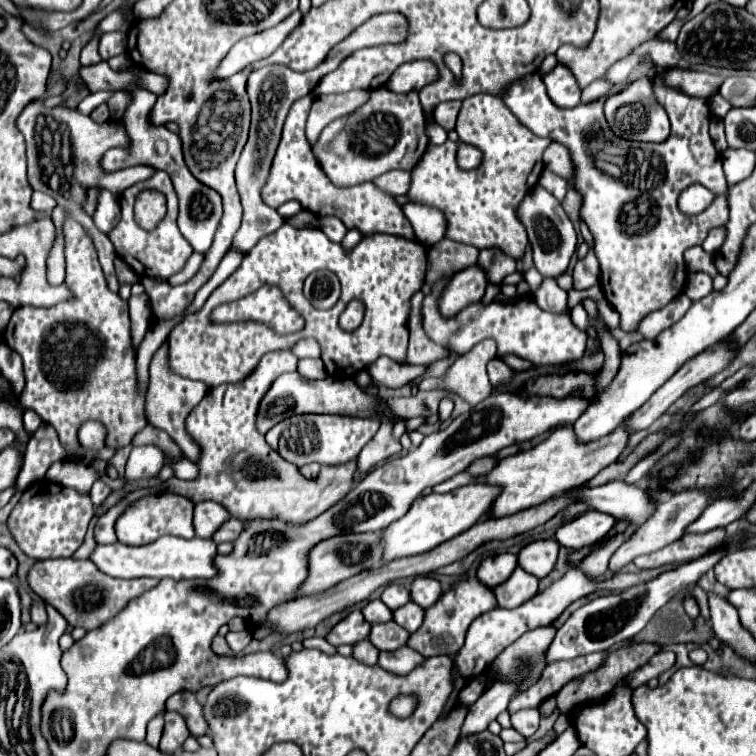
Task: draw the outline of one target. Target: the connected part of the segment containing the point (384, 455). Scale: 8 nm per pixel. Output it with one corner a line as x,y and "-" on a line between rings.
382,424
378,428
376,436
372,438
372,442
360,452
360,456
358,456
358,472
360,474
370,472
372,468
376,468
378,464
396,456
402,450
400,442
396,442
390,432
392,432
392,424

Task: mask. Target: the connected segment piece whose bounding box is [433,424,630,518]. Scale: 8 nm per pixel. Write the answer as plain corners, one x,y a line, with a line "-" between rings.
572,424
560,426
556,428
544,442
540,442
538,446
526,450
526,452
518,452
514,456
502,458
488,474
482,476
472,476
470,472
460,472
456,476
452,476
452,480
446,480
442,484
436,484
433,487
434,492
450,492
454,488
460,486
468,486
468,484
492,484
492,486
500,486
500,496
492,502
492,508
484,514
484,518
488,516
508,516
508,514
516,514
520,510
538,506
566,490
572,490
580,484
584,484
586,480
590,480
592,476
596,476
604,466
612,464
618,460
620,452
626,446
628,440
628,432
622,428
622,424
610,432
608,436
594,440
590,444
580,444
574,436

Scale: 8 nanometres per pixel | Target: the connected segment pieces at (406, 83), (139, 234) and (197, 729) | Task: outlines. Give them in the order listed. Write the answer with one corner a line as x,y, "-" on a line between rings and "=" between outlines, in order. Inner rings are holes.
408,62
400,66
392,78
388,80
388,88
392,92
410,92
410,90
420,90
424,84
432,82
438,78
438,70
430,62
=
154,170
154,176
148,178
148,180
142,180
130,188
126,188
122,194
120,194
120,208
122,208
122,218
118,222
118,226
108,234
108,238
112,240
114,248
116,248
116,254
128,262
132,266
132,270
138,274
138,276
150,276
150,278
162,278
162,280
168,280
168,276
180,272
180,268
184,268
184,264
188,262
188,256
192,256
192,246
188,244
188,240
180,234
178,226
176,226
176,216
178,216
178,198
176,198
176,192
174,192
174,186
172,186
172,180
166,172
160,172
160,170
-
146,188
156,188
160,192
170,192
170,210
166,214
166,218
156,226
156,230
152,232
146,232
142,230
136,222
134,222
134,214
132,214
132,206
134,206
134,200
136,200
136,194
140,190
146,190
=
176,692
166,700
166,710
180,712
188,724
188,730
194,738
200,738
208,732
208,722
204,720
202,704
192,692

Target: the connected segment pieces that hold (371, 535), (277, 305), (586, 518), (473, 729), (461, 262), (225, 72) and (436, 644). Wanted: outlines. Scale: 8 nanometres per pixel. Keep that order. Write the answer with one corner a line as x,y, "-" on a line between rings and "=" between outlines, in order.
364,532
364,534
340,534
332,536
328,540
322,540
308,552
308,580
300,586
300,596
312,596
318,592
324,592
332,588
334,584
362,572
368,568
378,568
382,550
380,550
380,534
376,532
=
262,286
254,294
218,306
210,320
214,324
222,322
262,322
276,334
290,334
304,326
304,320
290,308
282,292
274,286
=
588,510
582,516
574,518
572,522
560,526
556,530
556,542
566,548
586,548
594,546
596,542
604,540
608,532
612,530
612,524
616,524
614,516
=
496,682
494,686
488,686
486,692
470,706
468,716
460,730
460,738
486,730
488,724
508,708
514,690
516,690
514,684
506,684
506,682
=
440,240
428,248
428,269
425,282
432,284
436,278
444,274
454,274
478,262
478,248
470,244
460,244
454,240
=
280,24
280,26
274,26
274,28
268,28
258,34
242,38
240,42
236,42
232,46
228,56
222,60
220,68
216,70
216,76
220,80
228,78
228,76
244,70
246,66
268,58
288,38
288,34
290,34
290,28
=
464,580
464,582
456,584
450,592
446,592
432,608
426,610
424,624
420,630
416,630
410,636
408,646
418,650
426,658
440,656
440,654
454,656
462,648
466,628
472,624
472,620
476,620
478,616
482,616
484,612
490,612
494,608
498,608
498,604
496,604
496,596
494,596
492,588
488,588
480,580

